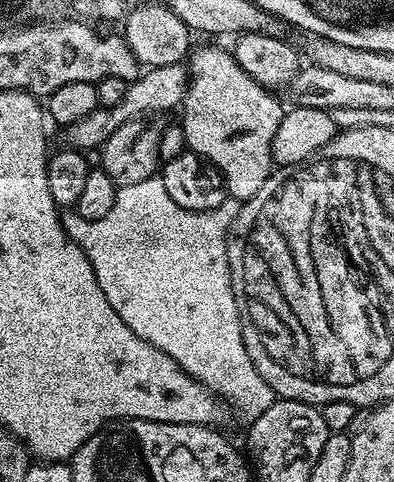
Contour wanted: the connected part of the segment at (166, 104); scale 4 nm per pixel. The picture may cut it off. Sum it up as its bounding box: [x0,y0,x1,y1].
[65,63,191,150]

